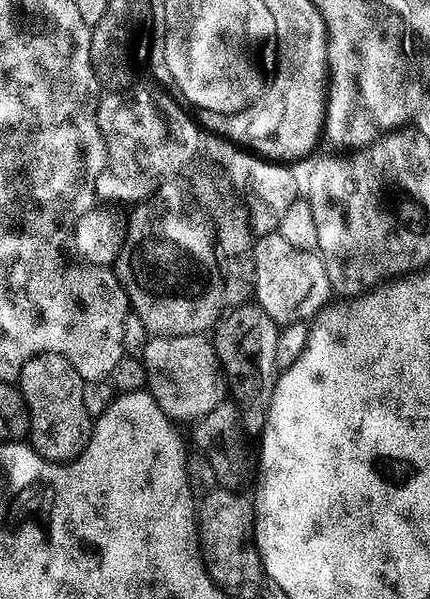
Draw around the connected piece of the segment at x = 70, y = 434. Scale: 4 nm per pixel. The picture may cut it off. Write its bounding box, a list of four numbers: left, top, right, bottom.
[18,352,94,464]

